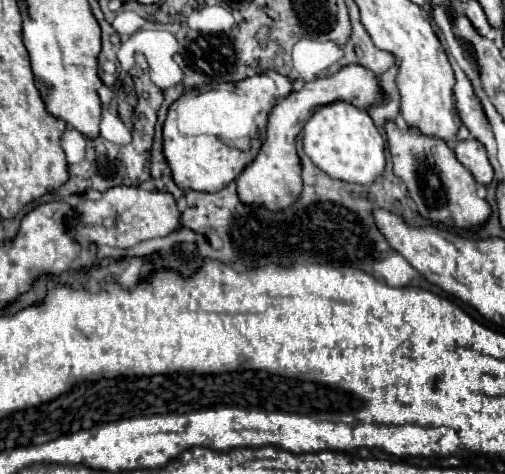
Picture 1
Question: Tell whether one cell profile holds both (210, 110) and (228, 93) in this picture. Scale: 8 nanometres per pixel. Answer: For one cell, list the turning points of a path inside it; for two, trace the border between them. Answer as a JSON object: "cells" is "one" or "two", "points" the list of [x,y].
{"cells":"one","points":[[215,99]]}

